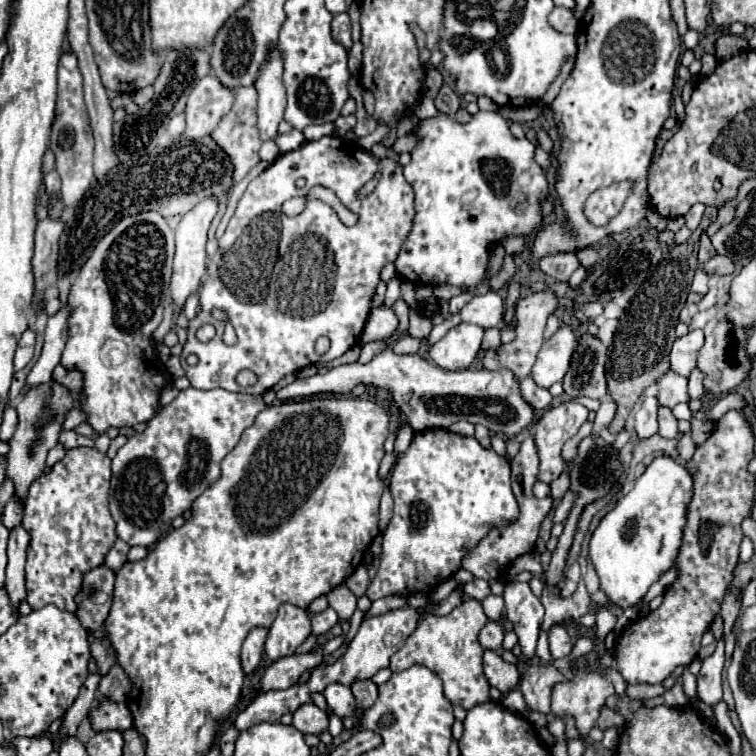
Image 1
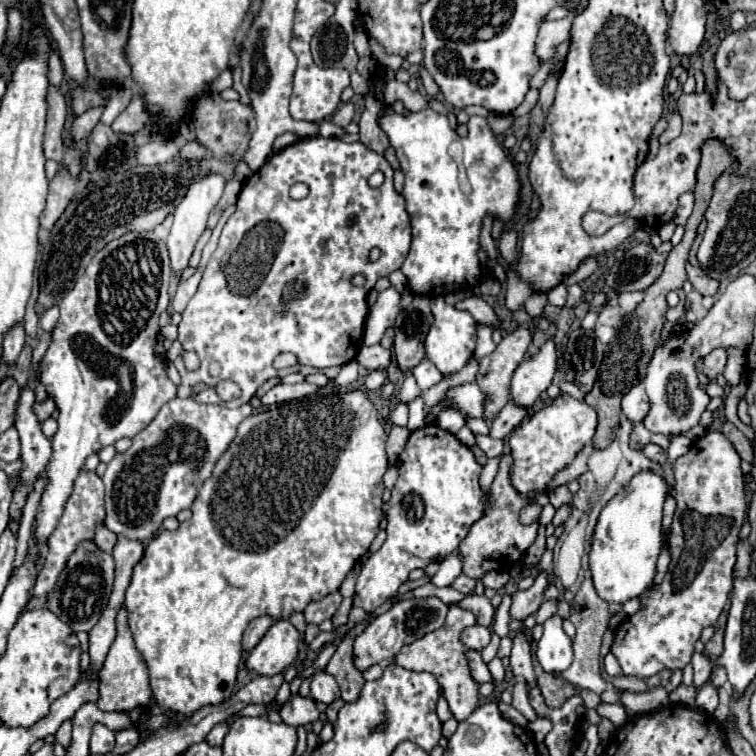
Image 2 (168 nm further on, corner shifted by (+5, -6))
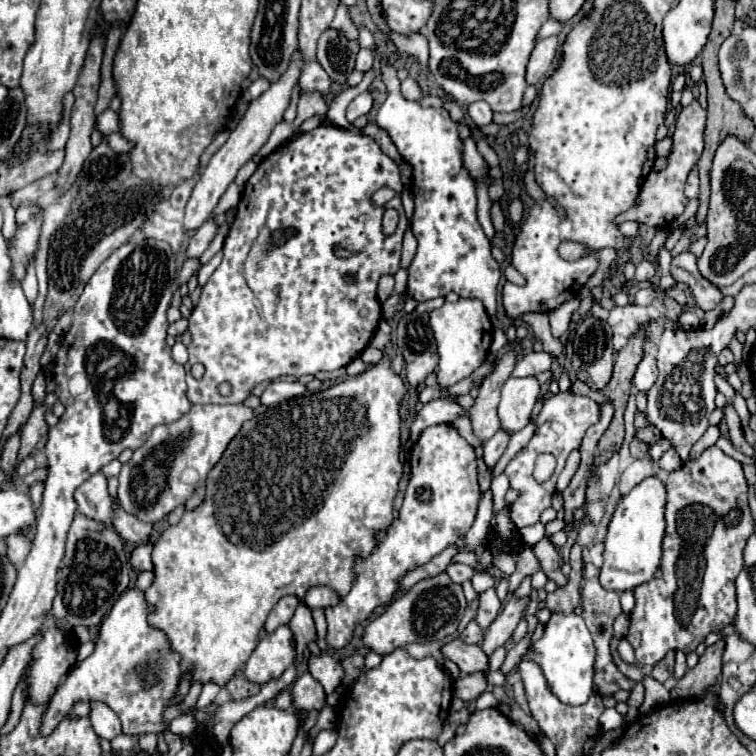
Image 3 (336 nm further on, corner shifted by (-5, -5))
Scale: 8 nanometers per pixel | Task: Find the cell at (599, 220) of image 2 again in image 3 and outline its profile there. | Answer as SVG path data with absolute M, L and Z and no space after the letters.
M693 99L687 107L681 109L681 113L677 117L675 133L673 133L673 149L669 153L667 167L661 171L655 171L655 169L651 171L651 175L647 177L647 181L641 189L639 205L617 215L615 225L621 225L623 221L637 221L637 223L653 225L653 227L667 227L665 223L671 223L675 217L679 217L683 213L683 209L687 207L687 197L683 195L683 187L685 187L685 181L687 181L691 169L697 165L697 161L703 153L705 119L707 119L707 111L699 105L697 99Z

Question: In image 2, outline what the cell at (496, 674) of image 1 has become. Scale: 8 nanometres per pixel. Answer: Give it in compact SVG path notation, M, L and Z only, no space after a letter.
M465 650L465 658L469 662L469 670L471 670L471 676L475 682L483 684L483 682L491 682L491 672L487 668L487 664L481 660L479 652L475 650Z

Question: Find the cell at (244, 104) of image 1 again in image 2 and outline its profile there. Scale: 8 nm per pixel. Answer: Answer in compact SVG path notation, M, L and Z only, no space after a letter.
M209 92L209 94L205 94L205 96L195 104L195 110L193 110L193 126L195 126L195 132L197 132L197 140L199 140L201 144L205 144L205 146L211 150L211 154L217 156L219 160L237 162L237 174L235 174L235 178L225 184L225 192L223 192L221 200L217 202L217 206L213 208L213 212L209 214L207 228L211 228L211 230L213 230L215 224L219 222L221 212L223 212L227 206L235 204L243 180L251 174L249 166L247 166L245 160L243 160L243 154L245 154L247 144L249 144L249 140L251 140L251 132L249 132L249 122L251 122L251 118L253 118L253 110L251 110L249 106L245 106L245 104L241 104L241 102L227 102L227 100L223 100L219 94L211 96L211 92Z

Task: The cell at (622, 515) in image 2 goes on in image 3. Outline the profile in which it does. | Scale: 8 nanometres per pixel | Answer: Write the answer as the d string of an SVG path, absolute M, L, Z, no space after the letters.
M659 477L643 479L629 495L625 495L609 523L603 551L601 585L609 591L633 591L635 587L649 583L659 571L663 557L663 535L665 535L665 503L667 491Z

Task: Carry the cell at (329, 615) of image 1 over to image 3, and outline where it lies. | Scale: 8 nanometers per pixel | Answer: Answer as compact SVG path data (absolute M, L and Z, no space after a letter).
M313 587L311 591L307 591L303 601L311 609L327 609L327 607L335 607L335 603L339 603L339 597L329 587Z

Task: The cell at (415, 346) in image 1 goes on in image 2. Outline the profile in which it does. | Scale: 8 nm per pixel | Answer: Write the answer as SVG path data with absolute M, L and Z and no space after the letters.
M379 344L377 346L361 346L355 360L367 370L383 370L391 362L391 352Z

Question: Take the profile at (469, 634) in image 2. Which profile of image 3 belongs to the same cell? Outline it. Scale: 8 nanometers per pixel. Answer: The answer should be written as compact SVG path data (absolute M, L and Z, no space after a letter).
M475 619L465 627L465 631L461 633L461 641L465 643L475 643L475 645L481 645L483 643L483 629L475 623Z

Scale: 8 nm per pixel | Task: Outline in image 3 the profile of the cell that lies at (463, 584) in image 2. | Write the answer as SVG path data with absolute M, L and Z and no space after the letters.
M455 563L455 565L449 565L449 567L447 567L447 575L451 577L451 581L453 581L453 583L463 585L465 581L471 581L471 579L473 579L475 569L473 569L473 567L469 567L469 565Z

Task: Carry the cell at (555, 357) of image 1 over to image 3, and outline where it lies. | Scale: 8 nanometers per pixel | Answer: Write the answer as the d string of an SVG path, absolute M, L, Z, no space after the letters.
M509 377L501 389L501 429L505 429L507 433L521 431L529 423L531 411L539 397L541 385L535 377Z

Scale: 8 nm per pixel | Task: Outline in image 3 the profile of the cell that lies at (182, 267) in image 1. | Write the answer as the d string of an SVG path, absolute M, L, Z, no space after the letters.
M297 51L297 53L291 57L291 67L283 73L283 77L281 77L277 83L273 83L259 99L255 99L255 101L249 105L247 113L245 113L243 119L239 121L239 125L231 131L231 137L227 139L227 143L211 157L209 165L207 165L205 171L201 173L201 177L199 177L199 181L197 181L193 193L191 193L191 199L189 199L189 203L187 203L185 219L183 219L183 229L185 229L185 233L197 231L197 229L211 217L211 213L213 213L213 209L217 207L221 195L223 195L223 193L227 191L227 187L235 181L237 171L265 145L265 141L269 139L273 127L281 121L283 111L285 111L287 105L289 105L289 95L291 95L291 89L297 85L301 65L303 65L301 53Z

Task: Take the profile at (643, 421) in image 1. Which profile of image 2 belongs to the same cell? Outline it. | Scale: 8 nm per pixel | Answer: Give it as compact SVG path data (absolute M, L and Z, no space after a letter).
M637 382L625 396L623 396L623 412L631 422L641 422L649 412L649 400L645 394L643 382Z

